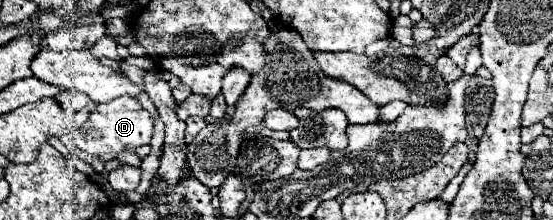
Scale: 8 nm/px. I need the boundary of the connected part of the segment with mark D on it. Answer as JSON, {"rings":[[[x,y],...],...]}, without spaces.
{"rings":[[[119,96],[111,102],[97,104],[97,108],[89,114],[83,128],[73,138],[75,148],[91,154],[101,156],[105,152],[121,152],[121,150],[135,150],[137,146],[149,144],[153,134],[153,120],[151,116],[141,108],[141,104],[131,96]]]}

